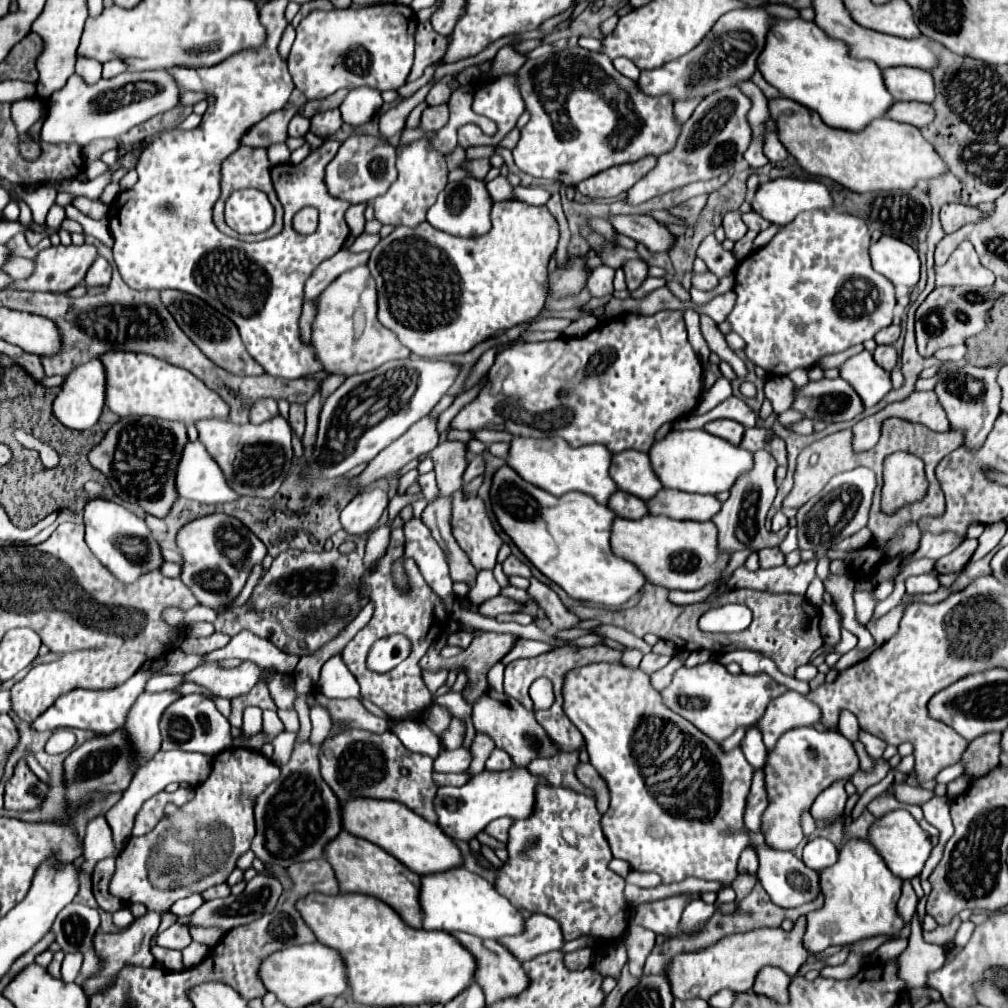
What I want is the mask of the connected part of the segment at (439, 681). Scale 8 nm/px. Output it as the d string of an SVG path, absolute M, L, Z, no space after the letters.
M441 669L437 672L430 672L426 670L422 672L422 677L425 685L427 686L431 694L435 694L438 688L440 688L441 685L444 685L447 675L448 671L446 669Z

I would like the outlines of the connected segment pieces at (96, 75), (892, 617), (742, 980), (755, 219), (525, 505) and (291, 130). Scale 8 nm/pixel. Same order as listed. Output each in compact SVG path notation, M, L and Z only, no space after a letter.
M77 56L75 72L83 76L87 82L97 82L101 78L101 62L87 56Z
M895 606L889 614L885 614L883 618L879 618L877 622L871 622L871 624L867 626L869 632L871 632L871 636L875 638L877 646L881 646L883 642L887 642L889 636L891 636L893 632L897 632L899 620L901 620L901 616L903 616L903 610L905 610L905 606Z
M799 918L791 932L785 932L781 928L759 928L759 930L749 930L743 934L725 936L719 942L715 942L713 946L707 946L697 952L675 954L665 968L665 974L671 982L675 998L709 1000L713 994L717 994L719 990L725 990L725 988L735 990L735 992L749 992L753 988L753 982L755 982L759 970L765 966L777 966L793 978L797 974L799 966L811 956L801 946L803 930L805 930L805 918Z
M747 212L747 214L743 214L743 222L747 224L747 228L749 230L753 230L753 232L761 232L761 230L767 230L771 224L765 220L765 218L761 218L757 212Z
M503 466L493 476L491 486L491 506L493 512L501 524L501 528L511 536L511 540L517 544L517 548L531 560L535 568L541 570L549 580L559 584L573 600L579 602L591 602L605 608L621 608L631 598L641 594L643 586L647 584L647 578L641 574L641 570L625 560L619 558L611 548L611 526L617 514L609 506L601 506L595 502L589 494L579 492L567 492L563 496L553 496L537 486L531 486L529 482L521 480L521 476L511 470L509 466Z
M297 114L297 116L289 122L287 136L289 136L289 138L303 138L307 132L309 132L309 118L303 118L303 116Z

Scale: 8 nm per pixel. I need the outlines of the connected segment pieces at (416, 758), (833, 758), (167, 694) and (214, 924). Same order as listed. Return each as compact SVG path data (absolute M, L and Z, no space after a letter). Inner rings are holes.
M345 730L335 738L329 738L321 746L321 776L331 786L339 802L349 802L355 798L377 798L377 800L395 800L405 804L415 814L423 816L429 822L437 822L433 812L433 796L437 784L431 778L433 758L415 754L407 750L393 732L375 734L369 730ZM401 768L407 768L409 774L403 776Z
M793 728L789 732L785 732L775 750L769 754L767 758L767 766L765 766L765 782L767 782L767 794L769 794L769 808L763 814L763 826L761 832L765 834L765 842L769 848L773 850L795 850L797 844L803 840L803 832L801 832L801 824L799 824L799 816L805 808L809 808L813 804L813 800L817 798L819 792L823 792L829 784L833 784L835 780L849 780L859 768L859 758L853 750L853 744L839 732L833 730L817 730L817 728Z
M163 690L153 694L143 692L133 704L133 708L129 710L123 730L133 742L133 748L141 762L147 762L149 758L153 758L155 752L159 752L159 746L161 746L159 720L165 708L177 698L181 698L181 694L175 690Z
M257 874L253 880L247 882L247 888L239 894L239 896L227 896L227 898L215 898L215 900L207 900L201 908L197 908L193 914L187 914L185 918L179 918L177 922L181 926L203 926L203 928L221 928L223 932L233 930L237 926L249 924L257 918L261 918L263 914L269 914L275 910L275 904L281 896L281 884L275 876L269 874Z

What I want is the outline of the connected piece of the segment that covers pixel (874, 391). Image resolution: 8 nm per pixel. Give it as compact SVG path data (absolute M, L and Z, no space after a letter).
M867 350L849 358L841 366L841 378L845 378L857 390L865 406L879 404L893 388L889 372L877 366L873 354Z

